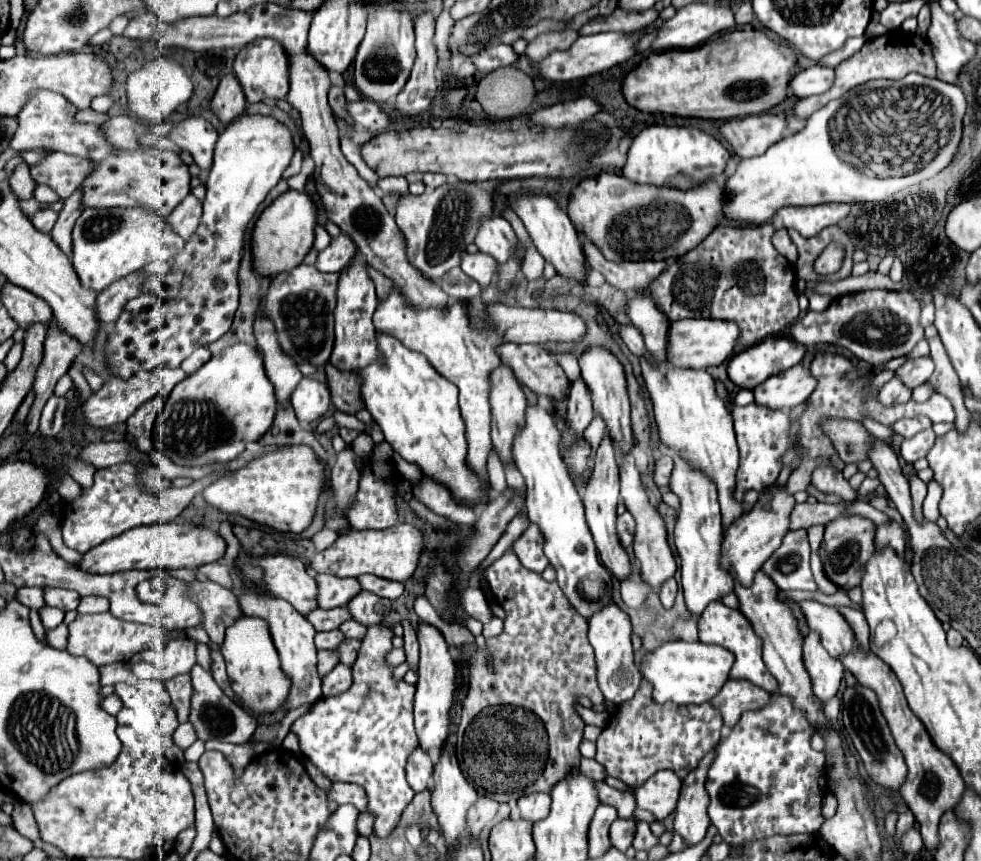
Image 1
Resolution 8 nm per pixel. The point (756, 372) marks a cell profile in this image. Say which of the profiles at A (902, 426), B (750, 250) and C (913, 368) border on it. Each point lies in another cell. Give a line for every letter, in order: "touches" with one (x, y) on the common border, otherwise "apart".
A: apart
B: touches (764, 339)
C: apart

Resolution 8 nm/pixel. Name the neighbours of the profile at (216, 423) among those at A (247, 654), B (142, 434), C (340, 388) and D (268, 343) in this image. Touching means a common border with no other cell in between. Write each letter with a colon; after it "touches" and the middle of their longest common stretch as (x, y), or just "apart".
A: apart
B: touches (154, 423)
C: apart
D: touches (268, 376)

